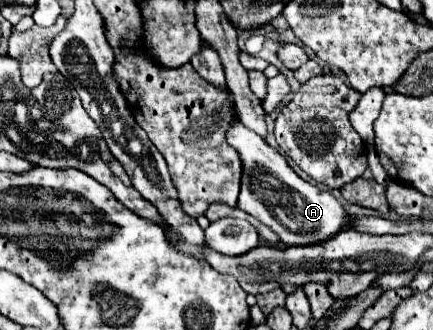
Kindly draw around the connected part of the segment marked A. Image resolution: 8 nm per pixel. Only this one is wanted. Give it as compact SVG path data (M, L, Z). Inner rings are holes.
M237 116L233 118L233 124L227 132L227 142L243 158L241 194L237 206L277 232L285 246L309 246L315 242L325 242L331 238L331 234L339 234L349 228L351 214L343 210L343 204L331 192L301 180L289 168L285 158L275 152L261 136L245 128Z

